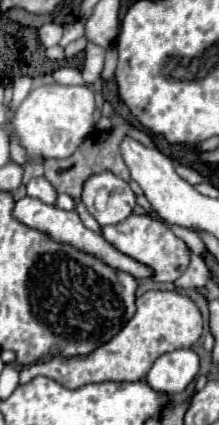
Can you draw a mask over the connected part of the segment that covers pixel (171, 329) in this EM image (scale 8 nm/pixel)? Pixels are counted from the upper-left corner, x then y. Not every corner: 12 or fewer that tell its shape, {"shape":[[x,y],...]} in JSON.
{"shape":[[148,290],[126,328],[86,358],[32,364],[68,390],[138,382],[158,356],[192,348],[202,314],[176,290]]}

